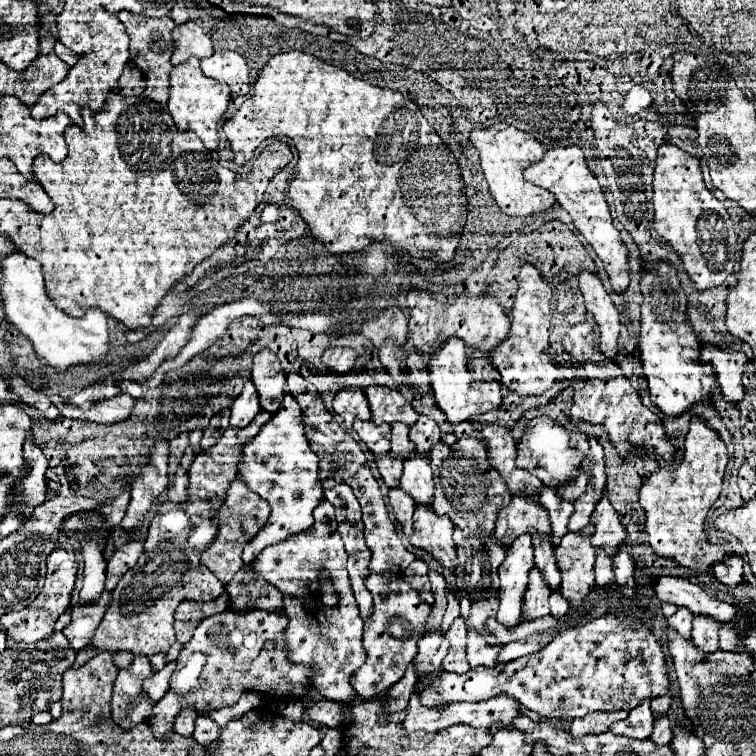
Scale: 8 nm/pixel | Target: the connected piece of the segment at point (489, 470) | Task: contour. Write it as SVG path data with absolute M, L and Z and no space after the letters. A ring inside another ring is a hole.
M468 438L468 442L456 446L436 444L436 448L432 450L430 466L436 484L436 494L432 502L434 514L446 514L452 520L452 524L464 532L466 538L476 538L480 536L480 532L486 536L492 534L498 510L510 504L510 496L508 488L504 488L504 482L500 480L500 474L490 466L484 440Z

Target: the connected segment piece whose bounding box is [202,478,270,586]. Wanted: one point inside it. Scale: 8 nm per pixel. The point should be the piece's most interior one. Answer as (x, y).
(244, 512)

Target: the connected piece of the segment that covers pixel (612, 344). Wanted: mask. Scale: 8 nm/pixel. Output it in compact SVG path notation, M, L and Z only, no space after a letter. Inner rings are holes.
M582 272L578 276L578 282L580 282L584 302L586 302L586 310L592 314L594 322L600 328L600 350L610 360L616 360L616 354L618 354L618 330L620 330L618 310L612 304L612 300L610 300L602 280L598 278L598 274Z

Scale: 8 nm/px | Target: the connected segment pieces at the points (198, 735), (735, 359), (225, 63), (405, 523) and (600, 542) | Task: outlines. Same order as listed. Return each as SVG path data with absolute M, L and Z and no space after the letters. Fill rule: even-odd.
M198 718L196 720L196 730L194 730L194 740L202 746L208 746L212 744L214 740L218 740L220 736L220 728L216 724L212 724L210 718Z
M702 346L702 360L714 366L716 378L718 378L718 384L722 388L726 402L738 404L744 398L744 386L740 378L744 374L744 364L748 362L746 354L720 352L720 348Z
M220 50L214 52L208 60L200 62L202 72L208 78L214 78L218 82L224 82L230 86L234 96L246 96L250 90L250 70L246 64L246 58L238 52Z
M392 488L390 494L388 494L388 500L392 504L392 510L394 510L394 516L396 520L402 524L402 530L406 536L412 534L412 514L414 514L414 506L416 502L410 498L410 496L404 496L404 490L400 488Z
M606 492L604 498L600 500L600 506L596 506L590 524L596 526L596 532L592 536L592 546L604 548L610 558L616 556L616 550L626 542L626 532L624 526L620 524L620 516L614 512L612 504L608 502Z

